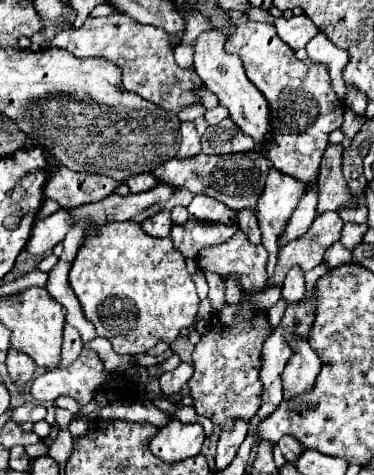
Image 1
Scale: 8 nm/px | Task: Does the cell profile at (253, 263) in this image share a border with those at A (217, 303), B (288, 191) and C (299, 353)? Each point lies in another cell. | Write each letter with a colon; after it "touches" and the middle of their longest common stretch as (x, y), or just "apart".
A: touches (215, 274)
B: touches (267, 255)
C: apart

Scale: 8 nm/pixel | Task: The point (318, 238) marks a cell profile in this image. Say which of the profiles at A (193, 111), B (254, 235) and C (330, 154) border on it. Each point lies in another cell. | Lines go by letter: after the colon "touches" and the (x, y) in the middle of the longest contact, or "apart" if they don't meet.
A: apart
B: apart
C: touches (327, 211)

